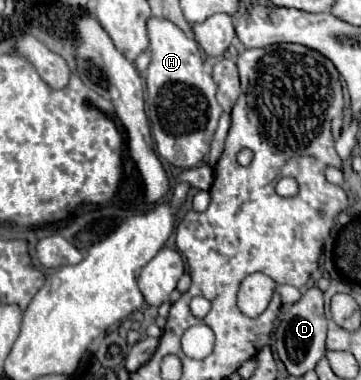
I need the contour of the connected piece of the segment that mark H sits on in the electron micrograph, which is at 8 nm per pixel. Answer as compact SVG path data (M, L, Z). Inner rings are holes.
M151 17L147 23L151 63L147 69L147 115L151 133L157 143L157 153L181 169L195 167L205 153L209 153L211 139L221 117L221 107L215 99L217 85L209 73L205 73L199 45L187 37L179 27L163 17ZM183 153L185 159L177 161L175 155Z

